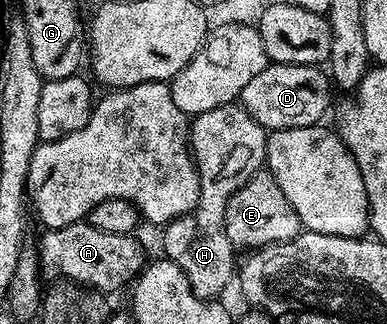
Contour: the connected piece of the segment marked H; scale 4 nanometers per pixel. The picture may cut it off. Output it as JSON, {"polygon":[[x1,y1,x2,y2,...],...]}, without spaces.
{"polygon":[[239,102,205,110,190,121,189,143,199,175,199,201,194,212,170,220,162,225,161,232,162,255,189,278,189,286,193,286,197,298,215,300,230,284,232,287,236,279,237,249,225,234,225,206,229,198,264,167,268,135,268,129,262,128]]}

